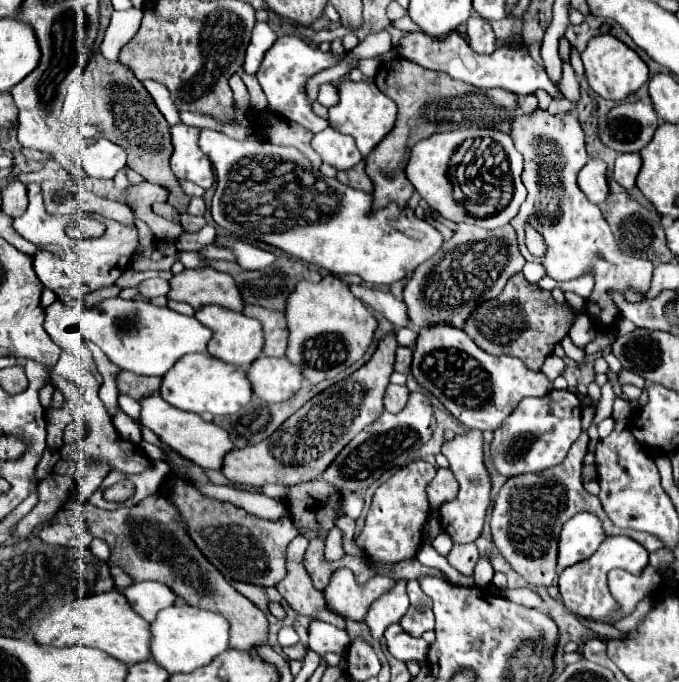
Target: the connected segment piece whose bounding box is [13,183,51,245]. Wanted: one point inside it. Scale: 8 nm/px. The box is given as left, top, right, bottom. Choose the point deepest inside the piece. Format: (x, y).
(35, 225)

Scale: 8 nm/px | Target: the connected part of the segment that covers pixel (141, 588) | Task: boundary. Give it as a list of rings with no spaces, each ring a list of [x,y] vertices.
[[[141,581],[141,583],[133,583],[131,587],[127,587],[123,591],[123,595],[127,597],[127,601],[131,603],[131,607],[149,623],[155,621],[155,615],[165,609],[171,607],[177,599],[177,595],[159,581]]]

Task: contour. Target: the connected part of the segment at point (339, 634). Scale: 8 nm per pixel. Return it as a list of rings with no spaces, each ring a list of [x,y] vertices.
[[[311,621],[309,623],[309,649],[317,651],[321,657],[329,651],[345,655],[351,639],[345,629],[337,629],[325,621]]]

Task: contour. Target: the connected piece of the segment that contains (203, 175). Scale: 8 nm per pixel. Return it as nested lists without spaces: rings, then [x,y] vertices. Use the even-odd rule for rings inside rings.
[[[179,123],[171,129],[171,143],[173,143],[171,169],[177,179],[189,179],[207,190],[215,181],[213,167],[207,155],[199,151],[197,137],[199,129],[185,123]]]

